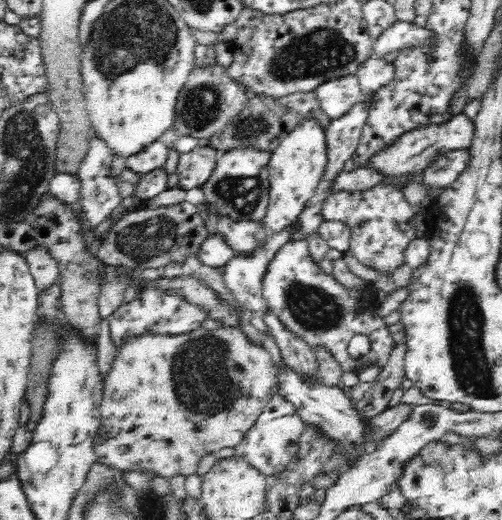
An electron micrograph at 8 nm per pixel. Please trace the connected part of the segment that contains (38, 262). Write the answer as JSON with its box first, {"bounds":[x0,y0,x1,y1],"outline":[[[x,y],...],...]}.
{"bounds":[22,245,59,293],"outline":[[[35,245],[33,249],[26,251],[22,256],[29,267],[31,276],[34,277],[39,293],[53,286],[59,280],[59,262],[49,253],[47,248]]]}

